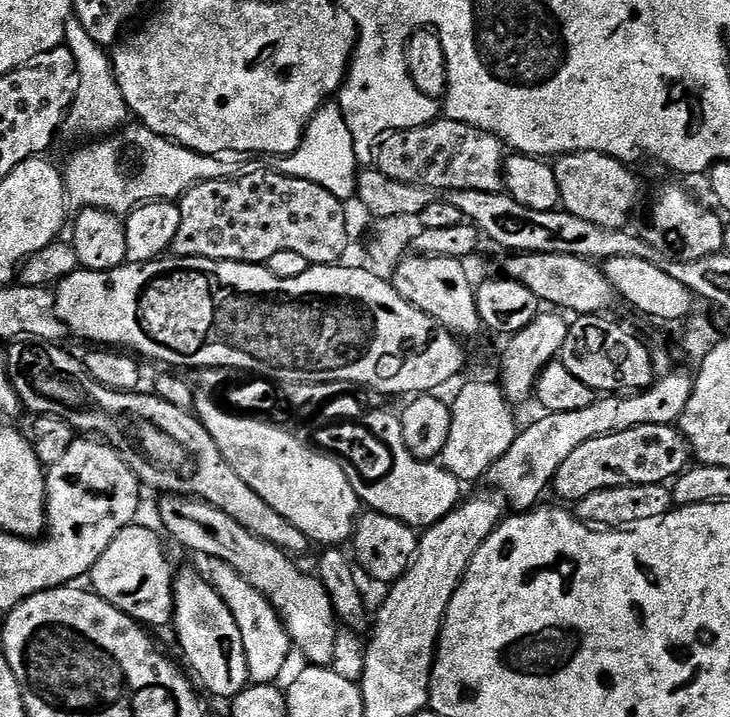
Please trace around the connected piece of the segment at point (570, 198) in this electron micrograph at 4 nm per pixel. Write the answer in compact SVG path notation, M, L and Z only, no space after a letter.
M571 152L569 156L559 157L554 167L563 211L607 228L624 228L627 225L627 220L631 218L632 211L640 200L640 180L628 169L631 167L627 163L616 160L613 156L603 156L601 152Z

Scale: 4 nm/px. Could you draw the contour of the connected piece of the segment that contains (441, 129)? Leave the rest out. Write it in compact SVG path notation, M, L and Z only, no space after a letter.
M437 118L431 124L390 132L379 141L374 166L394 182L406 182L419 188L435 188L437 193L482 190L504 192L506 145L481 128L457 120Z

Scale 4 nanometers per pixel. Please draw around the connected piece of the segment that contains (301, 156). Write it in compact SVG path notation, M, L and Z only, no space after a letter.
M328 101L313 114L299 147L291 155L279 159L276 168L287 176L300 177L322 186L339 200L348 202L356 196L360 163L354 150L353 135L337 101Z

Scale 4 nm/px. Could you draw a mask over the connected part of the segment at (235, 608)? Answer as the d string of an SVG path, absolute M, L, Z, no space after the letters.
M209 559L207 564L207 580L225 600L226 606L230 608L230 613L238 624L239 633L242 634L249 681L252 684L276 684L288 664L288 655L294 652L292 639L279 612L261 592L254 590L254 586L250 586L226 562Z

